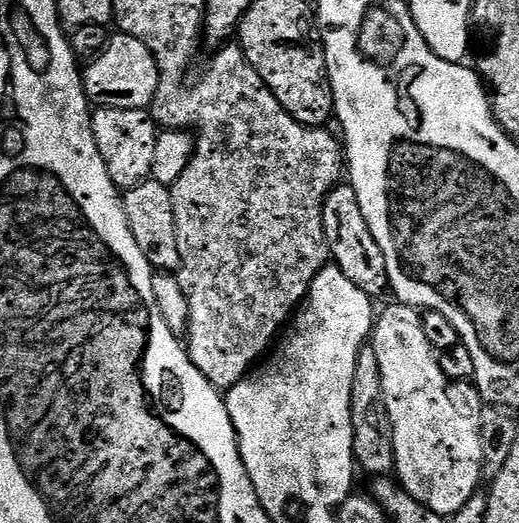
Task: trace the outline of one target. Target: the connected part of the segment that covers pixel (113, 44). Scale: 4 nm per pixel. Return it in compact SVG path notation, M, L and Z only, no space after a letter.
M115 33L108 38L106 49L86 64L82 77L83 92L96 108L141 111L150 108L157 93L159 70L153 53L149 53L149 49L145 49L145 45L137 41L137 37Z

